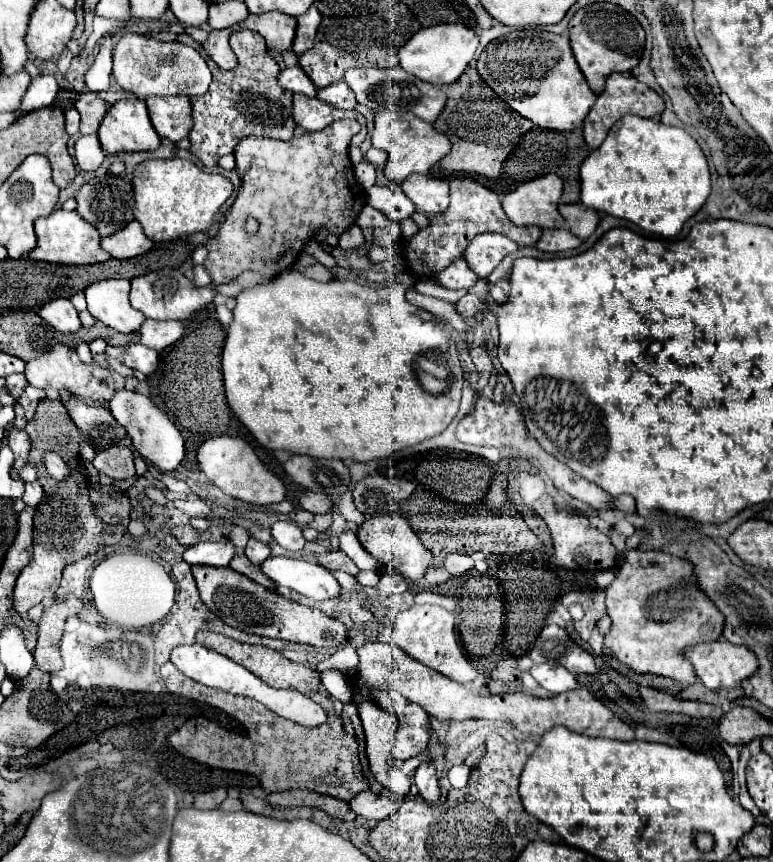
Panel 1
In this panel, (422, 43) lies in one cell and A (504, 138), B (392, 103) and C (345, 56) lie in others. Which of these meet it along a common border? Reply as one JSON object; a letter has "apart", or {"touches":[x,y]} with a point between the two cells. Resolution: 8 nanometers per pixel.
{"A":{"touches":[456,79]},"B":{"touches":[420,77]},"C":{"touches":[404,43]}}

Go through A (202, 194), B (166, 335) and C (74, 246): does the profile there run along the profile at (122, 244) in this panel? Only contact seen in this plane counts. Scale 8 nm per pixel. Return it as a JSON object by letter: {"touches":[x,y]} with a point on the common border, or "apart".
{"A":{"touches":[143,230]},"B":"apart","C":{"touches":[103,248]}}

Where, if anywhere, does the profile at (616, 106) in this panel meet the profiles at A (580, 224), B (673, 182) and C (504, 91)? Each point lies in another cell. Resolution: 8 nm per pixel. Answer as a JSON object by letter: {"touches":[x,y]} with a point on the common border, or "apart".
{"A":"apart","B":{"touches":[619,119]},"C":{"touches":[588,111]}}

